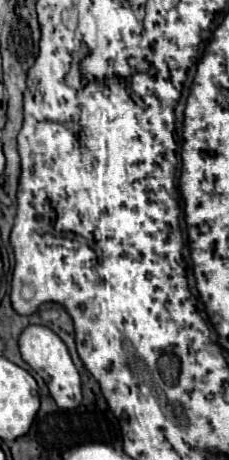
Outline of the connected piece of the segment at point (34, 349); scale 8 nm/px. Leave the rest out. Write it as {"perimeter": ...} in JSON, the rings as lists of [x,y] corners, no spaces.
{"perimeter":[[[28,325],[20,335],[20,353],[22,359],[46,381],[48,391],[56,401],[56,405],[60,405],[60,409],[76,409],[76,405],[82,403],[80,373],[76,371],[64,341],[54,331],[42,325]]]}

